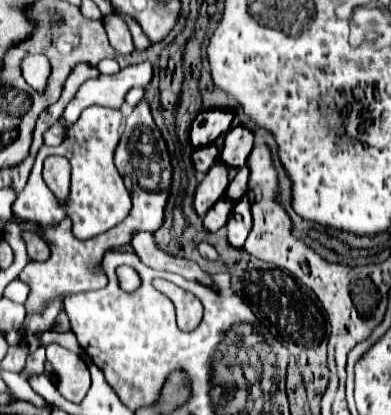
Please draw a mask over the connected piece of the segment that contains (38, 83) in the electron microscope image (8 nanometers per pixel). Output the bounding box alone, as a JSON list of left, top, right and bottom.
[21,55,49,93]

